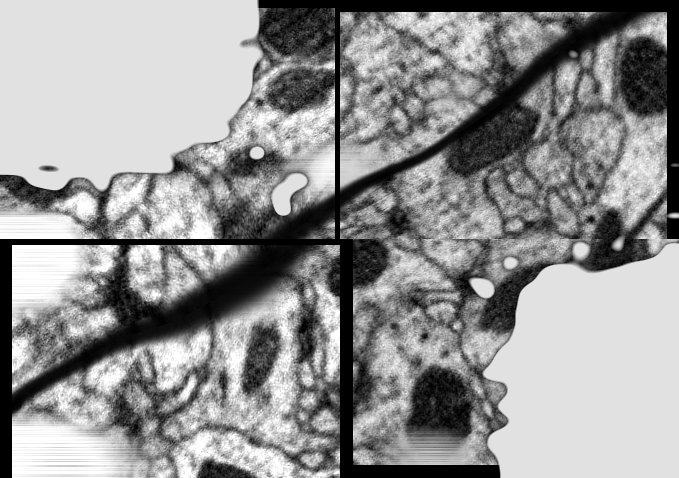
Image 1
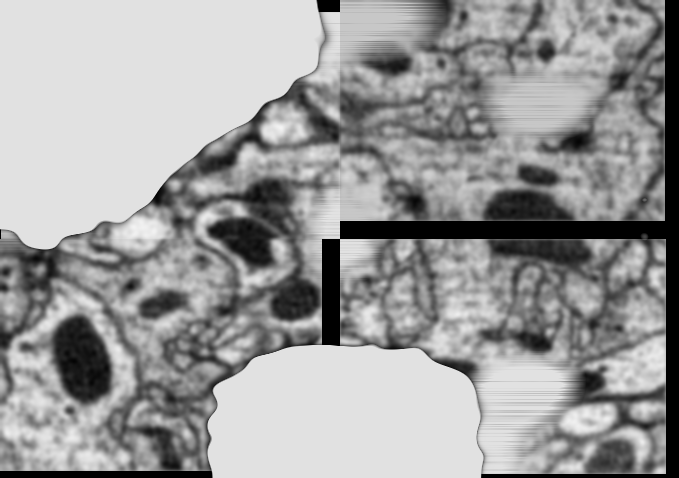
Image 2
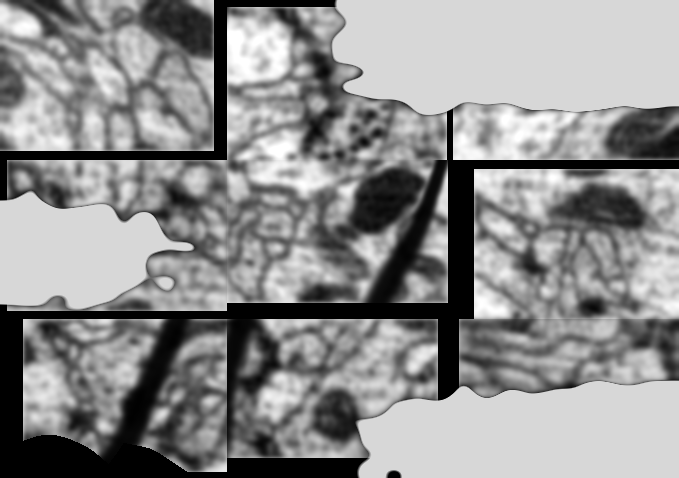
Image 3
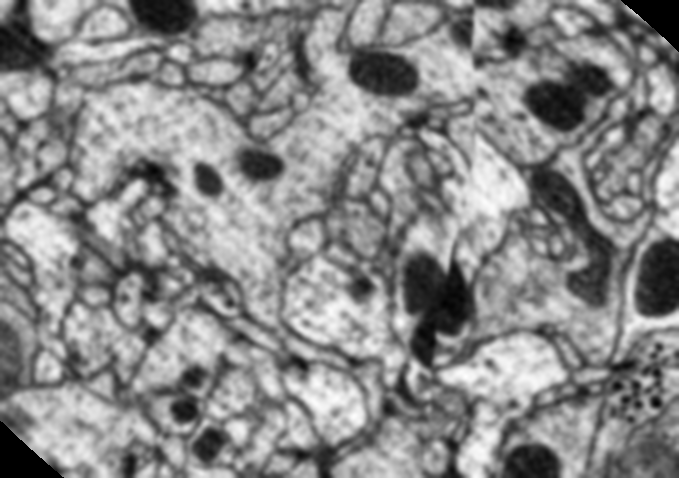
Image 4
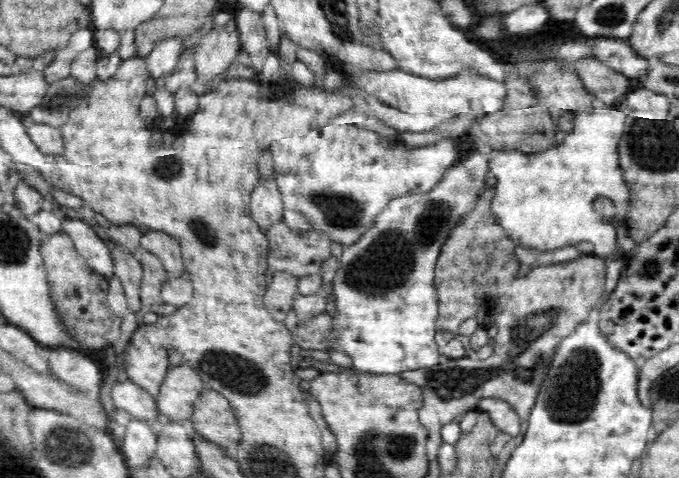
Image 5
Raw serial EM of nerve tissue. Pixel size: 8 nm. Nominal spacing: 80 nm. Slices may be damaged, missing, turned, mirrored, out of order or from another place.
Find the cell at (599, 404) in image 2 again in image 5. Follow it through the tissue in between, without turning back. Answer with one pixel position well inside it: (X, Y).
(72, 369)

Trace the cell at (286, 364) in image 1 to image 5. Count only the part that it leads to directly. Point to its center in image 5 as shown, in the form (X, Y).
(474, 274)

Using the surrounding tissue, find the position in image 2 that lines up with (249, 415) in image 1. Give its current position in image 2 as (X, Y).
(137, 319)

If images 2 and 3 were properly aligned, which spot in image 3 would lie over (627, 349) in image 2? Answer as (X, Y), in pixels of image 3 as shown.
(504, 296)

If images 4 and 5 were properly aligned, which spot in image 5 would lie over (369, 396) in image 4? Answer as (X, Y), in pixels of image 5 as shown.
(435, 131)

